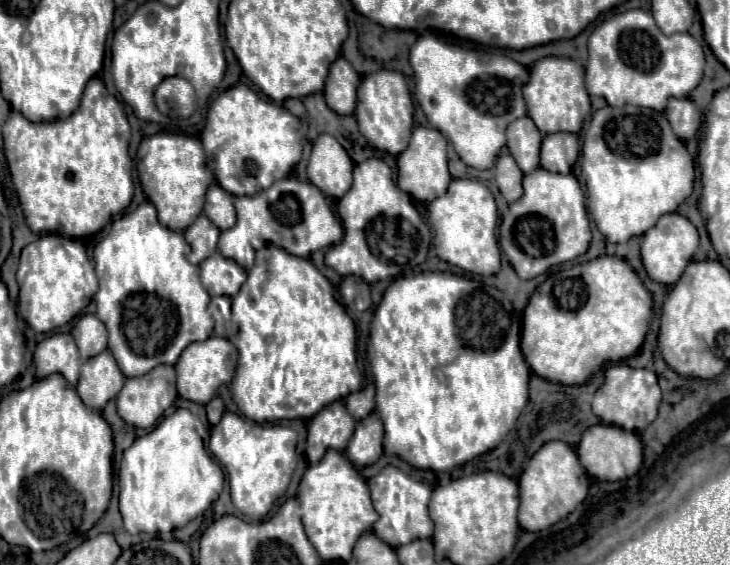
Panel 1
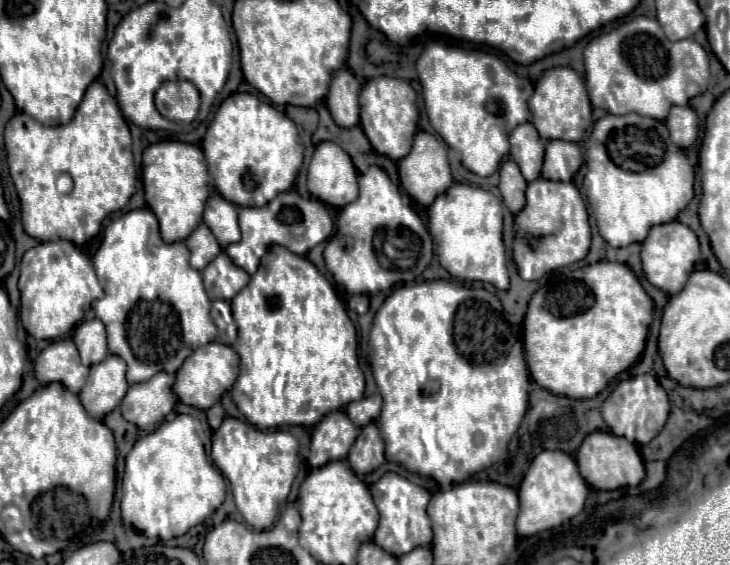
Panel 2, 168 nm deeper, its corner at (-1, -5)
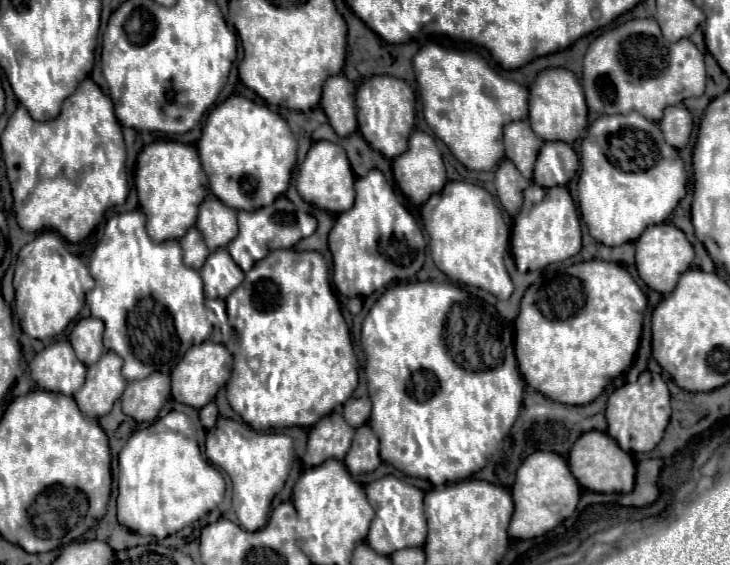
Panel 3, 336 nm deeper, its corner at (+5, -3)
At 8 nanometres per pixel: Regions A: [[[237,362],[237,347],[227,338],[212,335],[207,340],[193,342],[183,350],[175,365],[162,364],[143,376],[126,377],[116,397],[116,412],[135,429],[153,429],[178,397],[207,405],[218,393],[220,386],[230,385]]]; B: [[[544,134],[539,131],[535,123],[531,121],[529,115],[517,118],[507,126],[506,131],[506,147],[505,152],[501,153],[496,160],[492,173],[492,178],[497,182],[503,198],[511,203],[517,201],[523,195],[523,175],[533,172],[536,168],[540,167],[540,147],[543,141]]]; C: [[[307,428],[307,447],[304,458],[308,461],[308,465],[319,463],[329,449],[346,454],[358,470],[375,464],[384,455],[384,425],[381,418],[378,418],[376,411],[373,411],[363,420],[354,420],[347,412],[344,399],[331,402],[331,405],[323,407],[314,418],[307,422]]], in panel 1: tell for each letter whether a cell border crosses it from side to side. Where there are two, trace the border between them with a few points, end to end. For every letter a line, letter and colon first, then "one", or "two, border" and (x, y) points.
A: two, border (174, 365), (174, 385), (178, 396)
B: two, border (506, 150), (514, 162), (524, 173)
C: two, border (356, 421), (350, 437), (344, 452)

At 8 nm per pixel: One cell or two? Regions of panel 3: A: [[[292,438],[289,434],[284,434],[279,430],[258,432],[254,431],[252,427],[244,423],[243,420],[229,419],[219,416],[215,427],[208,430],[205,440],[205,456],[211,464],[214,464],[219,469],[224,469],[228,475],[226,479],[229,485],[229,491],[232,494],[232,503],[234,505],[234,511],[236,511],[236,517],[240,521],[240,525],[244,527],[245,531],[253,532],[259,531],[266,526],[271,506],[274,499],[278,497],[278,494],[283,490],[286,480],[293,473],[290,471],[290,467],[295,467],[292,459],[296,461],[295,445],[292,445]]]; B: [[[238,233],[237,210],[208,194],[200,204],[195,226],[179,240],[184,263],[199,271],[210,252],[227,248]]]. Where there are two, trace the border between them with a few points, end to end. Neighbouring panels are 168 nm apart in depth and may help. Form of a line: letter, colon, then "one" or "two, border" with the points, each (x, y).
A: one
B: two, border (194, 226), (201, 232), (205, 244), (211, 251)

